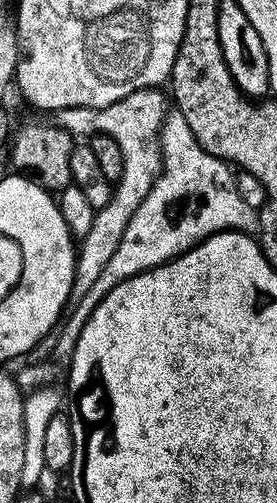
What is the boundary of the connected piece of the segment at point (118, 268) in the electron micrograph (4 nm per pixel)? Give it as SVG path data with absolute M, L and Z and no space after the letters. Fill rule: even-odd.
M178 110L168 111L163 119L159 145L163 168L149 194L145 194L145 202L141 202L141 206L137 206L137 214L129 218L129 226L125 226L125 234L121 234L117 251L109 262L105 262L91 289L81 297L81 302L70 305L65 319L58 325L57 346L51 356L42 363L28 363L27 368L17 372L20 389L32 390L58 381L70 369L71 355L77 346L77 338L81 338L81 330L85 330L85 322L89 322L93 310L97 310L113 286L145 270L169 263L218 232L238 230L248 234L258 233L259 213L254 207L246 205L238 194L236 177L230 172L232 169L200 146L197 138L193 138L193 130L189 130L189 122L185 122Z

